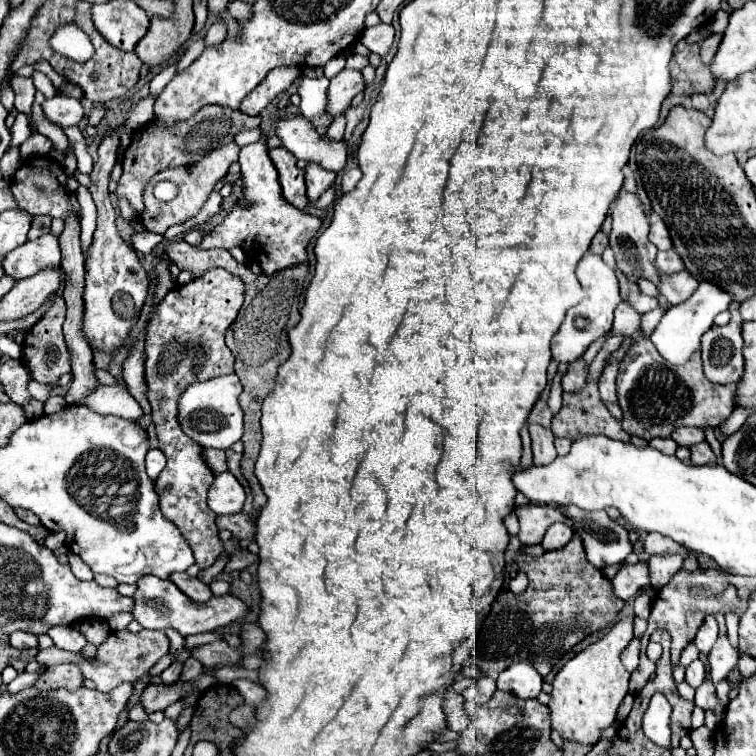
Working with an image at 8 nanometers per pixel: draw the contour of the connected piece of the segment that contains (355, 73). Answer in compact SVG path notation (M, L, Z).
M345 68L343 72L339 72L329 86L329 104L327 104L327 112L331 116L339 116L343 114L349 106L351 100L365 90L365 78L359 70L351 70Z

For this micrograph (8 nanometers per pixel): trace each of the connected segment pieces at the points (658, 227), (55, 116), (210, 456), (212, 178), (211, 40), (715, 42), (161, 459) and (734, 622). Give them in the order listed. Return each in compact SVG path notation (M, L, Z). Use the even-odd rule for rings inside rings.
M651 214L649 220L651 220L651 234L649 234L649 240L659 248L659 250L669 250L673 244L669 240L669 232L665 228L665 222L661 218L653 218L657 214Z
M59 94L55 98L43 102L43 112L51 122L55 122L55 124L59 124L63 128L79 126L81 120L85 118L85 110L83 110L79 100L59 96Z
M203 450L203 458L215 474L228 469L226 455L223 450Z
M229 142L227 146L213 150L209 156L205 156L201 162L197 162L197 164L191 166L191 168L183 168L183 166L179 166L179 168L169 168L169 170L163 170L163 172L159 172L157 176L153 176L151 182L149 182L147 188L145 188L145 212L141 214L141 222L147 226L147 230L165 232L169 226L181 224L181 222L193 218L193 216L201 210L201 206L205 204L205 200L209 198L209 192L213 192L213 186L227 174L229 166L239 160L239 152L241 152L241 146L239 146L237 142ZM163 180L173 182L173 184L177 184L177 188L179 188L179 194L177 194L171 202L161 202L161 200L157 200L157 198L153 196L153 188L155 188L159 182L163 182Z
M217 20L205 34L205 44L207 46L215 46L215 44L221 44L223 40L227 38L227 32L225 32L225 26L221 24L221 20Z
M711 34L703 44L701 44L701 58L705 64L711 64L713 62L713 56L717 54L717 48L721 44L721 34Z
M155 448L155 450L149 450L149 452L147 452L145 464L147 464L147 474L149 474L153 480L157 480L157 474L161 474L161 470L165 468L167 458L165 458L165 454L163 454L159 448Z
M728 612L727 614L725 614L725 620L726 620L728 639L731 645L737 648L739 642L739 637L738 637L739 617L734 612Z

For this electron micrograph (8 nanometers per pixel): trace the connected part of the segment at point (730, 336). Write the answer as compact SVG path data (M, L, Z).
M732 300L728 310L731 322L727 326L713 326L701 338L703 370L705 376L715 384L737 382L743 376L743 340L741 340L740 302Z

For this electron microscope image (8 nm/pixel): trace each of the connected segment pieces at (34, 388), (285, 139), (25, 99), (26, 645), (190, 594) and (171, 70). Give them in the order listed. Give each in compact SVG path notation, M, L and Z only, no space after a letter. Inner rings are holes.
M31 380L29 382L29 394L33 396L33 398L37 398L37 400L41 400L41 402L45 402L47 398L49 398L49 386L45 386L45 384L39 384L39 382L35 382L35 380Z
M277 118L273 122L273 130L283 146L297 158L315 162L331 172L345 168L347 146L343 142L333 142L325 136L319 136L315 126L307 118Z
M13 76L11 78L11 86L15 90L14 107L18 112L26 113L32 127L35 128L31 117L31 107L37 90L33 86L33 80L31 78L21 78L21 76Z
M13 632L9 636L9 642L13 648L17 650L29 650L29 648L37 648L37 638L33 634L25 634L25 632Z
M187 572L173 574L173 576L171 576L171 582L173 582L187 598L191 598L193 602L205 604L205 600L211 600L211 598L213 598L211 588L209 588L207 584L203 584L199 578L189 576Z
M175 60L173 64L165 66L159 74L155 74L155 76L153 76L153 80L149 82L149 90L151 90L151 94L159 96L159 92L161 92L161 90L165 88L165 84L175 76L175 72L177 72L177 60Z

